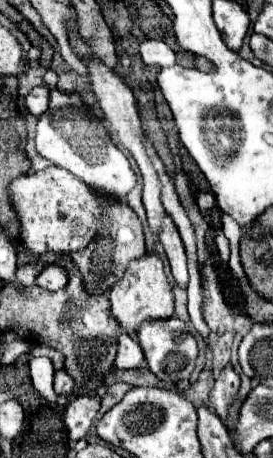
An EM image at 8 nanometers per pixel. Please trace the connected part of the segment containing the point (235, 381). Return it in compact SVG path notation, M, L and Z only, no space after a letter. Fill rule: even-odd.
M228 363L222 369L222 373L218 375L218 379L216 379L216 383L214 383L212 391L210 391L210 401L214 405L214 411L224 421L224 425L228 429L230 429L230 425L228 425L228 409L236 401L238 389L240 389L240 375L234 373L232 365Z

